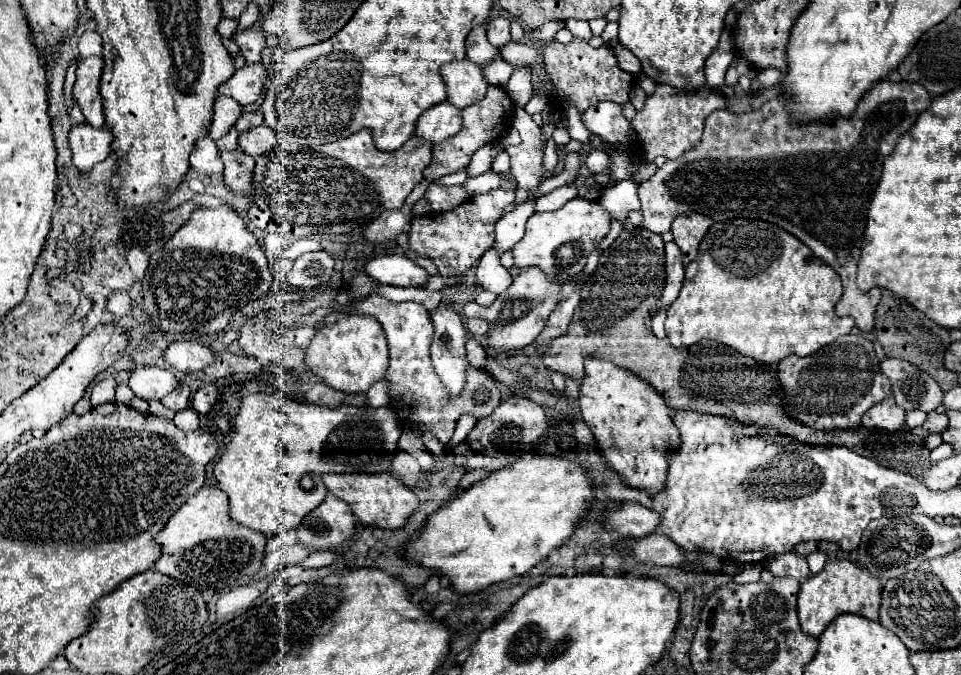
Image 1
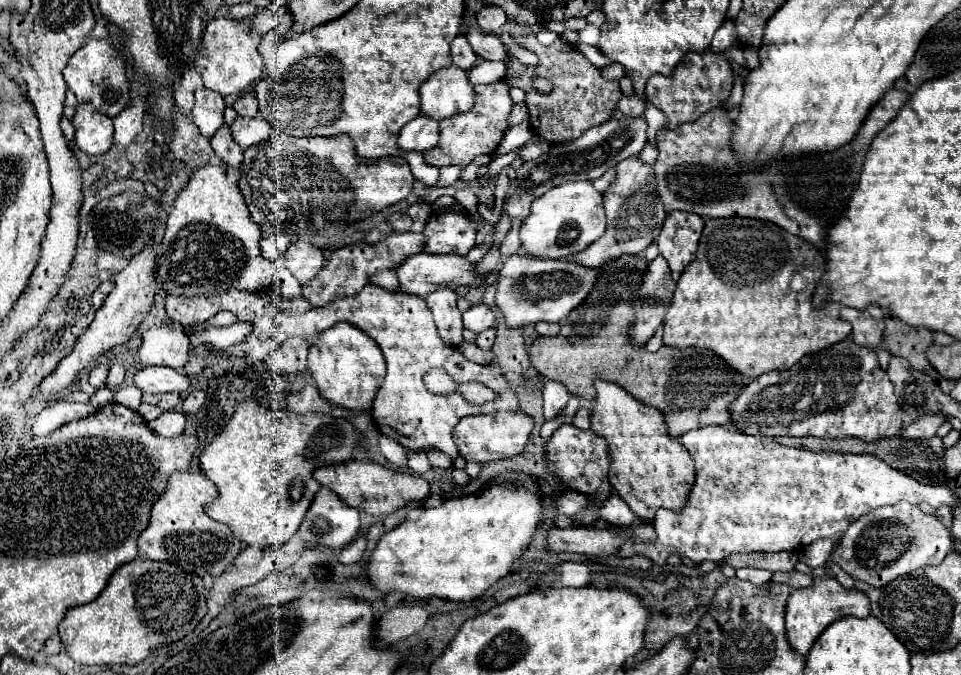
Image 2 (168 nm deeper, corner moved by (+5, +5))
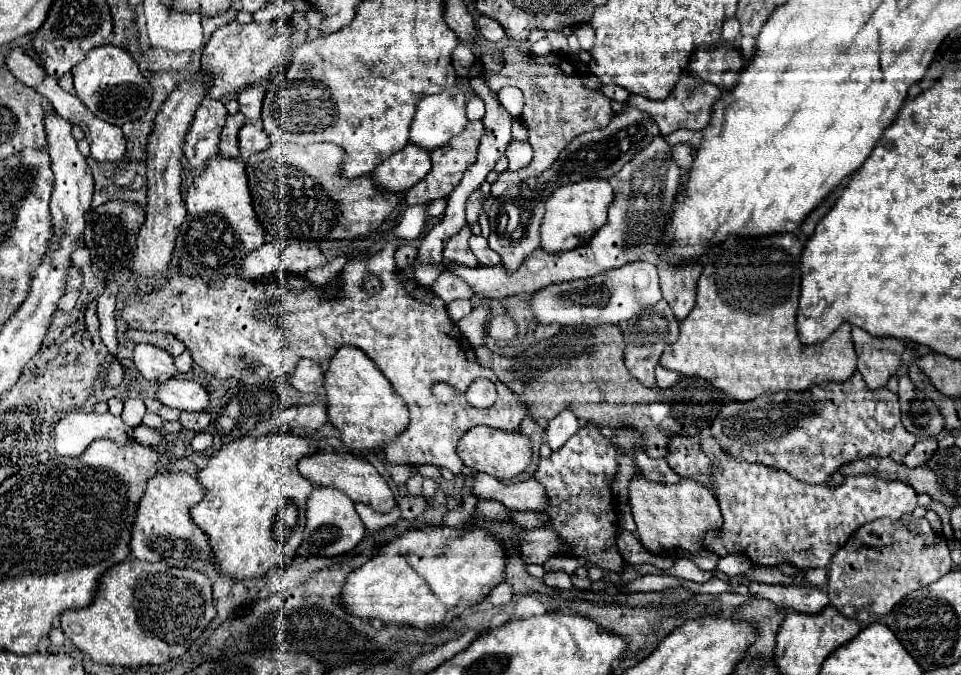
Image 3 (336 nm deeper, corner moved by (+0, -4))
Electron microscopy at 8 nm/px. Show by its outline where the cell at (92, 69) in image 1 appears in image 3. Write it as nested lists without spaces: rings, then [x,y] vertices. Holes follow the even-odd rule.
[[[101,44],[93,48],[85,56],[83,62],[73,66],[71,70],[73,82],[75,82],[75,94],[81,98],[81,102],[101,120],[123,126],[127,122],[139,120],[149,102],[151,102],[151,86],[145,80],[145,76],[139,72],[137,62],[119,46]]]

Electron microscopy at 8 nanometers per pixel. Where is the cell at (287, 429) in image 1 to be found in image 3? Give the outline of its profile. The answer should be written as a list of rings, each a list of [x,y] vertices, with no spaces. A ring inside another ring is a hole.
[[[293,432],[267,434],[257,438],[247,436],[225,444],[209,458],[207,468],[199,470],[197,480],[205,486],[207,492],[203,500],[191,508],[191,518],[209,536],[221,574],[235,578],[257,578],[273,566],[287,566],[297,556],[305,530],[305,502],[313,490],[313,484],[299,474],[297,462],[315,452],[319,452],[315,442],[309,442],[307,436]]]

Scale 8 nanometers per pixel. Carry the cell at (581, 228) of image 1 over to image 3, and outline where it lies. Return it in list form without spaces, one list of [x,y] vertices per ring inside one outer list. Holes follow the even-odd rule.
[[[585,180],[579,184],[567,184],[551,194],[547,200],[547,212],[541,220],[541,250],[553,252],[567,252],[575,250],[581,244],[587,244],[589,238],[605,224],[607,220],[607,206],[613,200],[613,188],[607,180]]]

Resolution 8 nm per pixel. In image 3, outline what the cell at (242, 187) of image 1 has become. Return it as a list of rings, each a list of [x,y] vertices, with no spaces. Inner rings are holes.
[[[237,112],[235,116],[227,116],[227,124],[223,128],[223,134],[221,134],[221,144],[219,144],[219,154],[225,156],[225,158],[241,158],[241,152],[239,152],[239,144],[237,144],[237,132],[239,128],[243,126],[245,122],[245,116],[241,112]]]

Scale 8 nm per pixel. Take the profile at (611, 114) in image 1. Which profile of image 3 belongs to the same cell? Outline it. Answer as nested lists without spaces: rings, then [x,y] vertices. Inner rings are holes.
[[[681,76],[677,86],[673,88],[673,92],[665,98],[665,100],[649,100],[649,98],[643,98],[643,96],[629,96],[627,104],[629,106],[635,106],[635,108],[641,108],[645,114],[649,114],[657,124],[659,124],[659,130],[661,134],[671,134],[679,128],[687,128],[687,130],[703,130],[709,122],[711,122],[711,116],[713,116],[713,106],[717,104],[723,96],[723,92],[715,86],[715,84],[709,84],[709,82],[703,82],[703,80],[697,80],[697,78],[691,78],[691,76]]]

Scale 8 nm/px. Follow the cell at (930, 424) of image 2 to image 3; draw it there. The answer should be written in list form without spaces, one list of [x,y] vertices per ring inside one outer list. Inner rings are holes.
[[[929,438],[929,440],[917,440],[915,446],[911,448],[911,452],[905,456],[905,466],[915,468],[921,466],[929,460],[929,456],[937,450],[937,438]]]

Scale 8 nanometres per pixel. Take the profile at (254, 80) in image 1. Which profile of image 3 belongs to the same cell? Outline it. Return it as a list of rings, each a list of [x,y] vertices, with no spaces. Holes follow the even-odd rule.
[[[271,20],[267,24],[239,24],[229,22],[215,30],[209,38],[209,42],[203,48],[201,56],[201,68],[209,74],[213,74],[213,86],[211,96],[217,100],[221,96],[239,92],[247,86],[253,86],[269,76],[273,66],[277,64],[277,54],[283,54],[289,48],[289,36],[295,30],[291,22],[283,20]]]

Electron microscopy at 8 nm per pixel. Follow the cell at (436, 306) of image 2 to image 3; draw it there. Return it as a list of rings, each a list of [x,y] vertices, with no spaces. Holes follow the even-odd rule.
[[[441,272],[439,278],[433,282],[433,292],[443,300],[445,306],[449,306],[451,302],[463,298],[463,296],[473,296],[471,288],[461,282],[457,276],[449,274],[449,272]]]

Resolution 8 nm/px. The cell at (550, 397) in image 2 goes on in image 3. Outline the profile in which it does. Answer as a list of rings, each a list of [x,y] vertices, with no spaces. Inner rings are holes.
[[[563,410],[555,418],[551,418],[547,424],[547,442],[551,450],[561,448],[577,430],[579,430],[579,422],[571,410]]]

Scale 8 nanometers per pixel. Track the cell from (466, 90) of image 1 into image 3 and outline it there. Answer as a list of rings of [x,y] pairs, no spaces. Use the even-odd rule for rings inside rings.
[[[457,84],[453,88],[447,88],[441,94],[423,96],[419,100],[419,104],[417,104],[417,112],[415,112],[415,118],[413,118],[413,124],[411,124],[409,142],[417,144],[417,146],[421,146],[425,150],[445,146],[453,136],[457,136],[457,134],[461,134],[465,130],[465,124],[469,122],[465,106],[467,106],[465,92]]]

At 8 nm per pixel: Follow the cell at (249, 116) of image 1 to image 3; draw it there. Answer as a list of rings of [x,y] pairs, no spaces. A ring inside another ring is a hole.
[[[261,84],[251,86],[251,88],[245,88],[243,92],[237,94],[239,110],[241,110],[241,114],[243,114],[249,122],[259,122],[263,96],[265,96],[265,88],[263,88]]]

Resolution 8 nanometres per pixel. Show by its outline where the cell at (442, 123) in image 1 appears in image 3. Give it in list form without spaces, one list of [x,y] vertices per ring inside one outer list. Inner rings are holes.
[[[407,144],[401,152],[395,152],[381,166],[377,166],[373,172],[375,184],[391,192],[405,192],[431,170],[429,156],[431,152],[425,152],[415,144]]]

